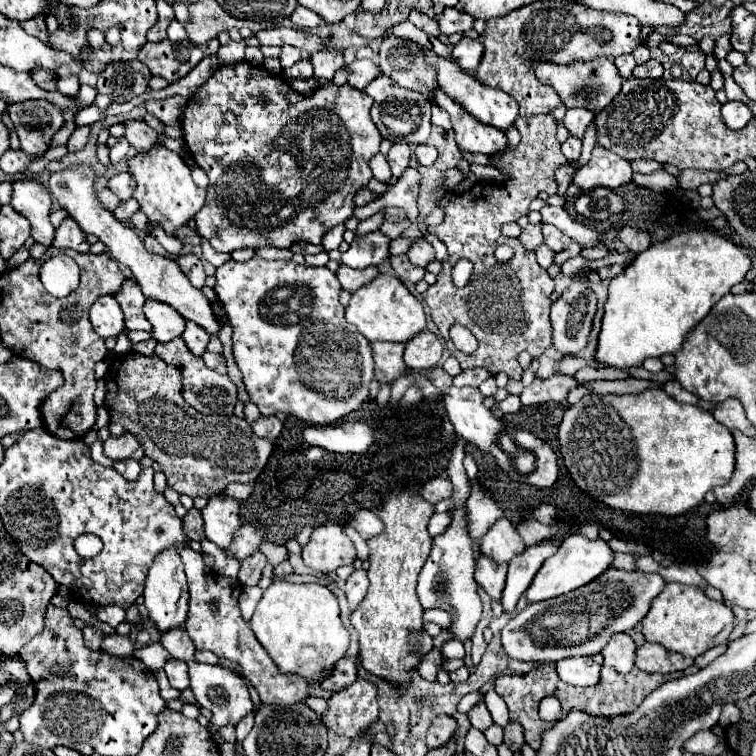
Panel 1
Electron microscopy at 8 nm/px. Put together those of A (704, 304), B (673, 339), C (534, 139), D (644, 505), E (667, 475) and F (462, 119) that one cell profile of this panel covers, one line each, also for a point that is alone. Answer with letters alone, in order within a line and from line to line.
A B
C
D E
F

